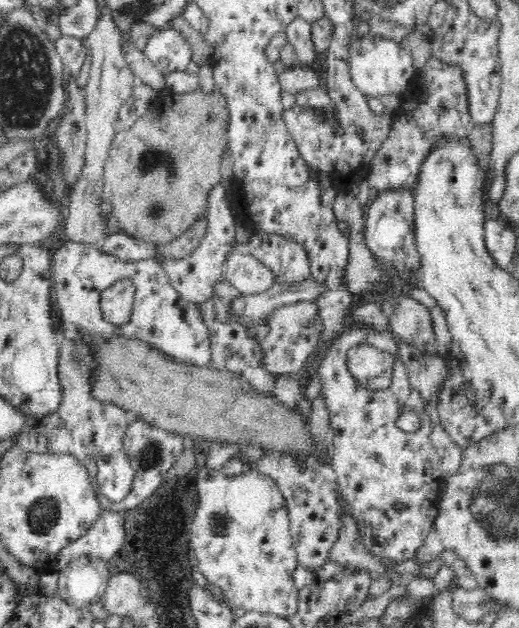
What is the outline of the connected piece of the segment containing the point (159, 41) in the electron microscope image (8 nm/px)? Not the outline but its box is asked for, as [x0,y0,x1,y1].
[140,28,191,76]

